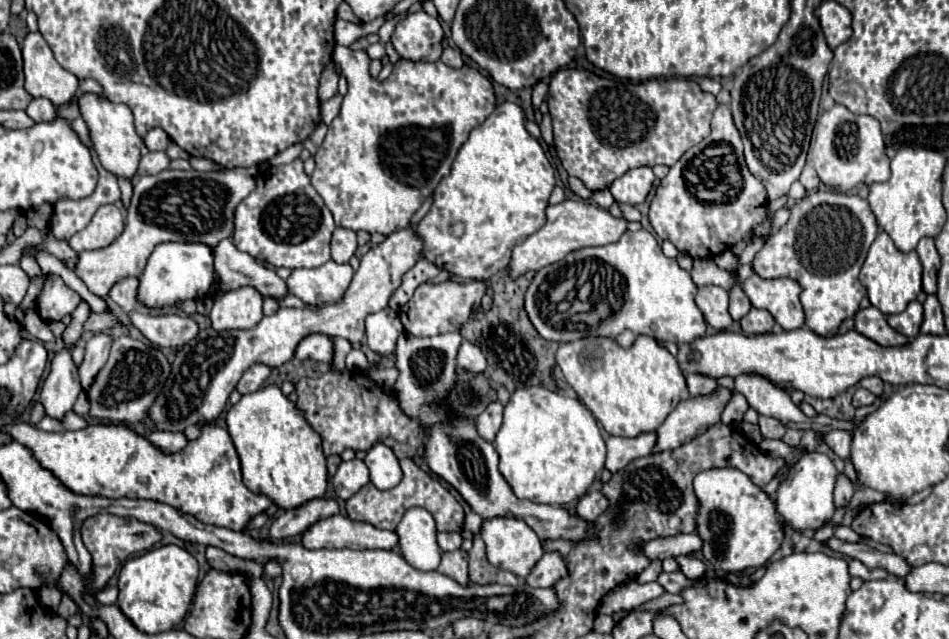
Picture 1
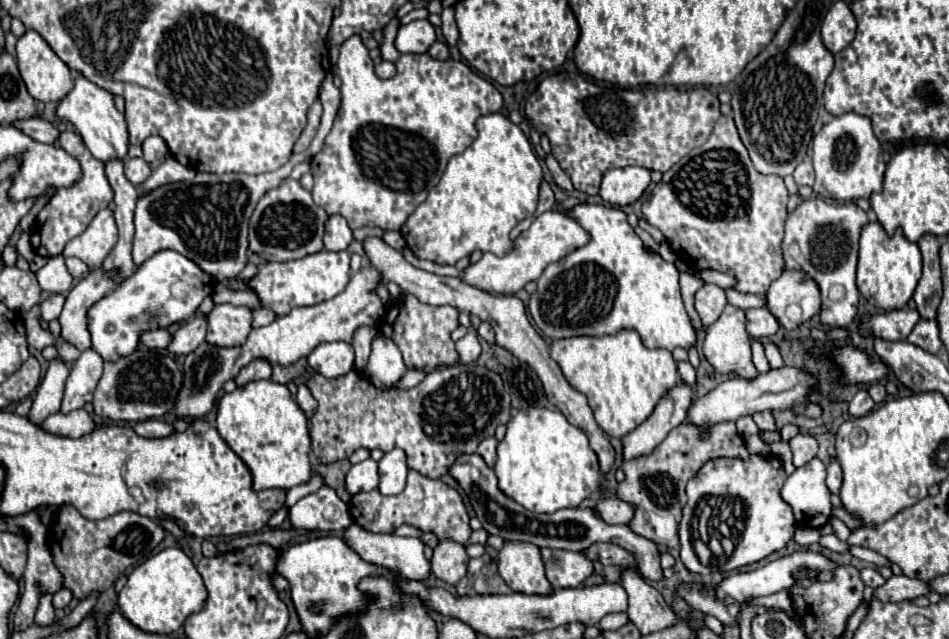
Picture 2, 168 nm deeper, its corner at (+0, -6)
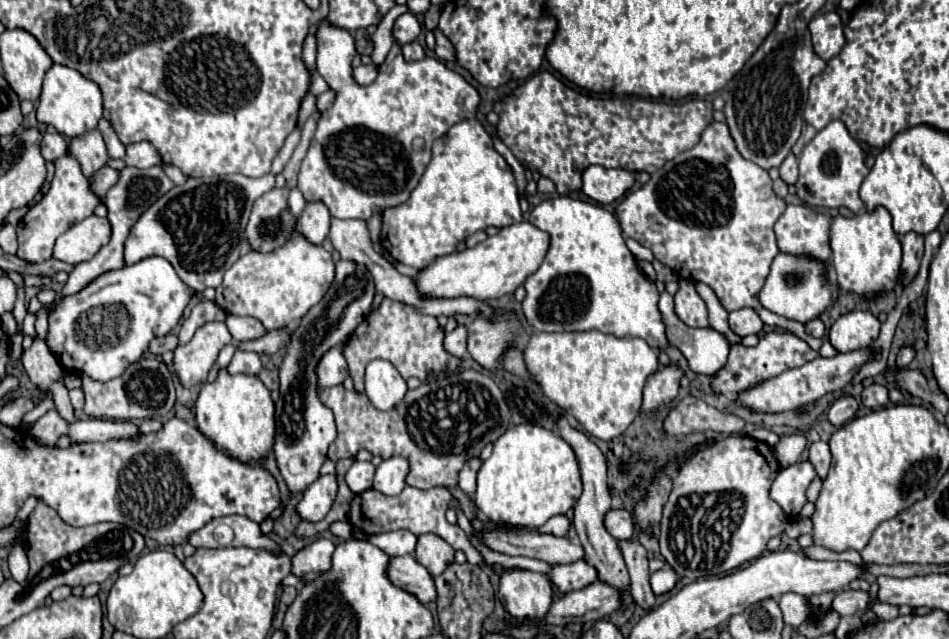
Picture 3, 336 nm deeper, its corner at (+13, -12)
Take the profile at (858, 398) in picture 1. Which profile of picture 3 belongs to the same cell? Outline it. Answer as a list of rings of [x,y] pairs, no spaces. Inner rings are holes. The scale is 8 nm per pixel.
[[[845,395],[845,397],[839,397],[833,405],[831,405],[831,409],[829,409],[829,421],[835,425],[835,427],[841,427],[841,425],[845,425],[847,421],[851,421],[853,417],[855,417],[855,413],[857,413],[857,401],[853,399],[853,397],[849,397],[849,395]]]

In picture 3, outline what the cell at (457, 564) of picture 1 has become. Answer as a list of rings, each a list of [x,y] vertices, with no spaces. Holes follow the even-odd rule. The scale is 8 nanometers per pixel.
[[[433,533],[421,535],[417,541],[415,559],[431,573],[431,577],[441,575],[441,571],[445,571],[445,567],[455,561],[453,555],[455,555],[453,547]]]

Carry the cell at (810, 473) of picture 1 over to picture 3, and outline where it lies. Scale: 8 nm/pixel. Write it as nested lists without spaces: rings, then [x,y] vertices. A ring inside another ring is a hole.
[[[809,461],[795,463],[787,469],[781,469],[771,487],[771,499],[777,501],[787,517],[795,517],[807,503],[807,487],[815,479],[815,469]]]

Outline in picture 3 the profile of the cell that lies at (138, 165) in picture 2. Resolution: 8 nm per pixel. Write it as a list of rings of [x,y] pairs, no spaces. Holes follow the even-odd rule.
[[[105,165],[105,167],[101,167],[99,173],[95,175],[91,189],[93,189],[95,195],[101,197],[101,195],[107,193],[107,189],[111,189],[111,187],[117,183],[117,179],[119,179],[119,171],[117,171],[117,169],[111,169],[111,167]]]

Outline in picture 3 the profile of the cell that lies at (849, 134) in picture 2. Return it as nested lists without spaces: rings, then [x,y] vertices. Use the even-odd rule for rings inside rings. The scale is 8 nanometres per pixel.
[[[835,119],[825,129],[821,129],[811,143],[805,145],[801,157],[799,157],[799,179],[795,183],[797,195],[803,203],[811,207],[847,207],[855,213],[865,211],[865,205],[859,197],[859,187],[869,173],[865,165],[865,155],[859,143],[849,135],[847,127]]]

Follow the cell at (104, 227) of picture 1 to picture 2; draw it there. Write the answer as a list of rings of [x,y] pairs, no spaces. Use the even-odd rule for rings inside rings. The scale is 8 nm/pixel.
[[[102,209],[82,235],[68,241],[62,255],[78,257],[90,269],[94,269],[102,265],[106,255],[114,249],[116,241],[118,241],[118,229],[114,223],[114,213],[110,209]]]

